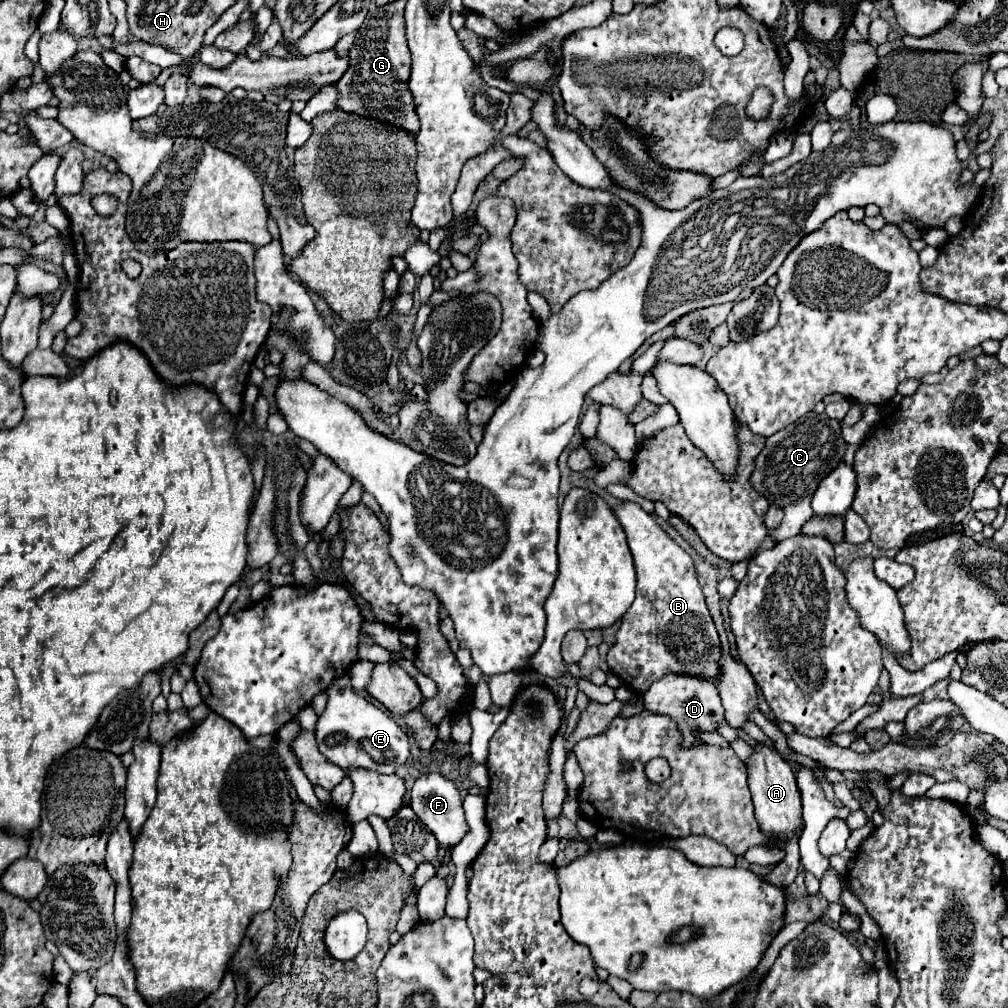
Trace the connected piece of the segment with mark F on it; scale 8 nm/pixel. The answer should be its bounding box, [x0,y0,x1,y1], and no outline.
[409,774,467,850]

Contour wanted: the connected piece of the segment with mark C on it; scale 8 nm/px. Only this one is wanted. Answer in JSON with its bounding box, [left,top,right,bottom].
[751,412,847,542]

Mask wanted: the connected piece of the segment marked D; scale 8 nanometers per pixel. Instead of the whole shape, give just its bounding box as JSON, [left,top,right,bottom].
[643,674,725,748]

